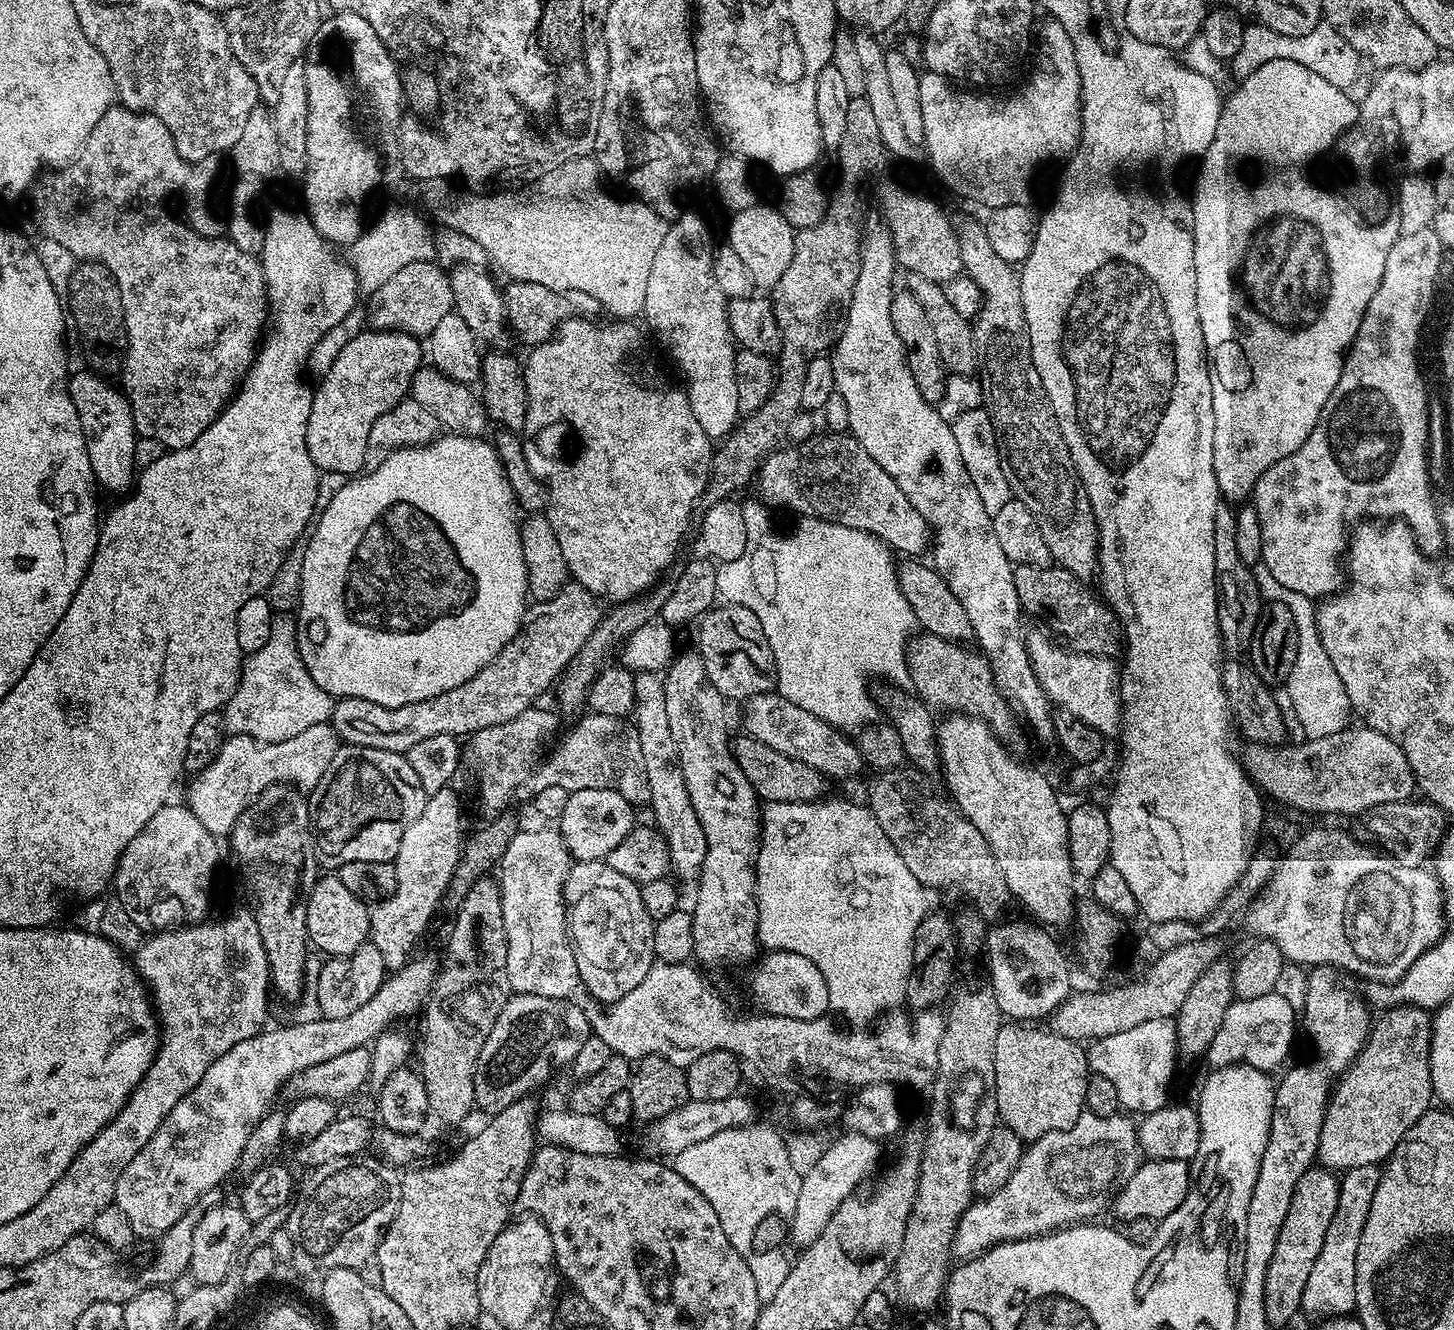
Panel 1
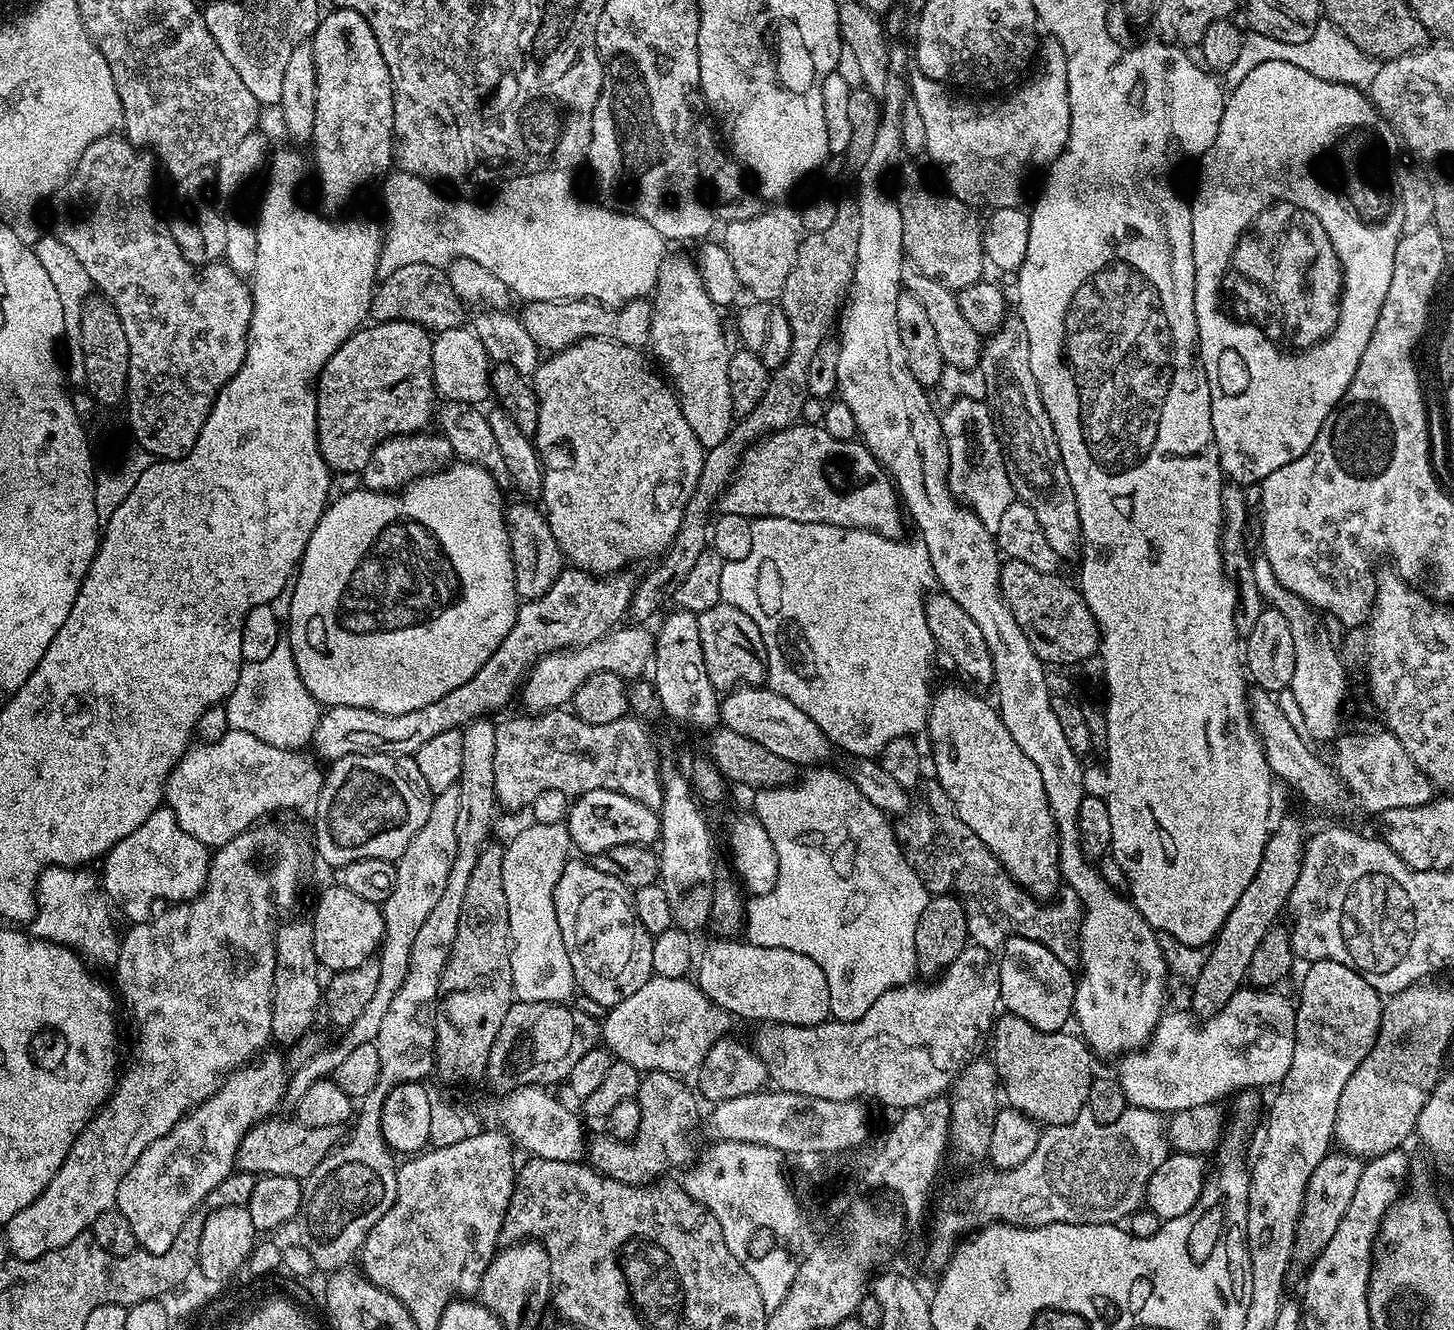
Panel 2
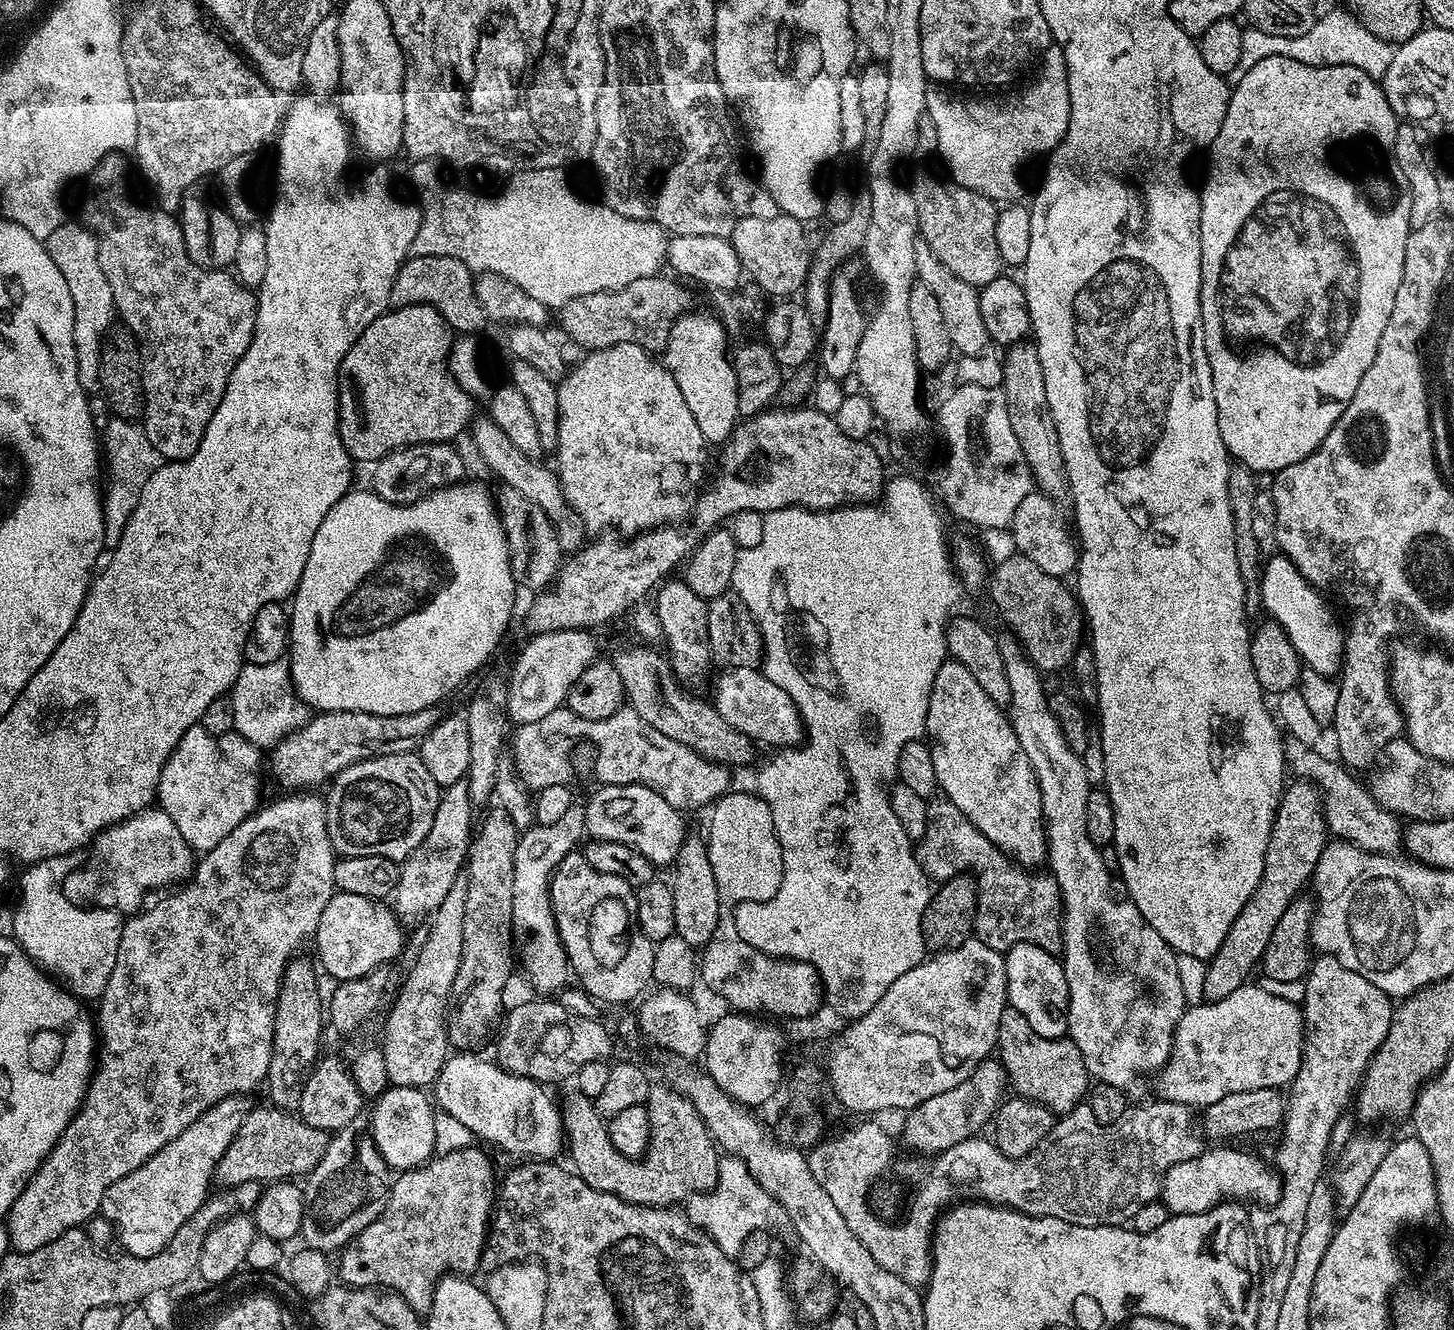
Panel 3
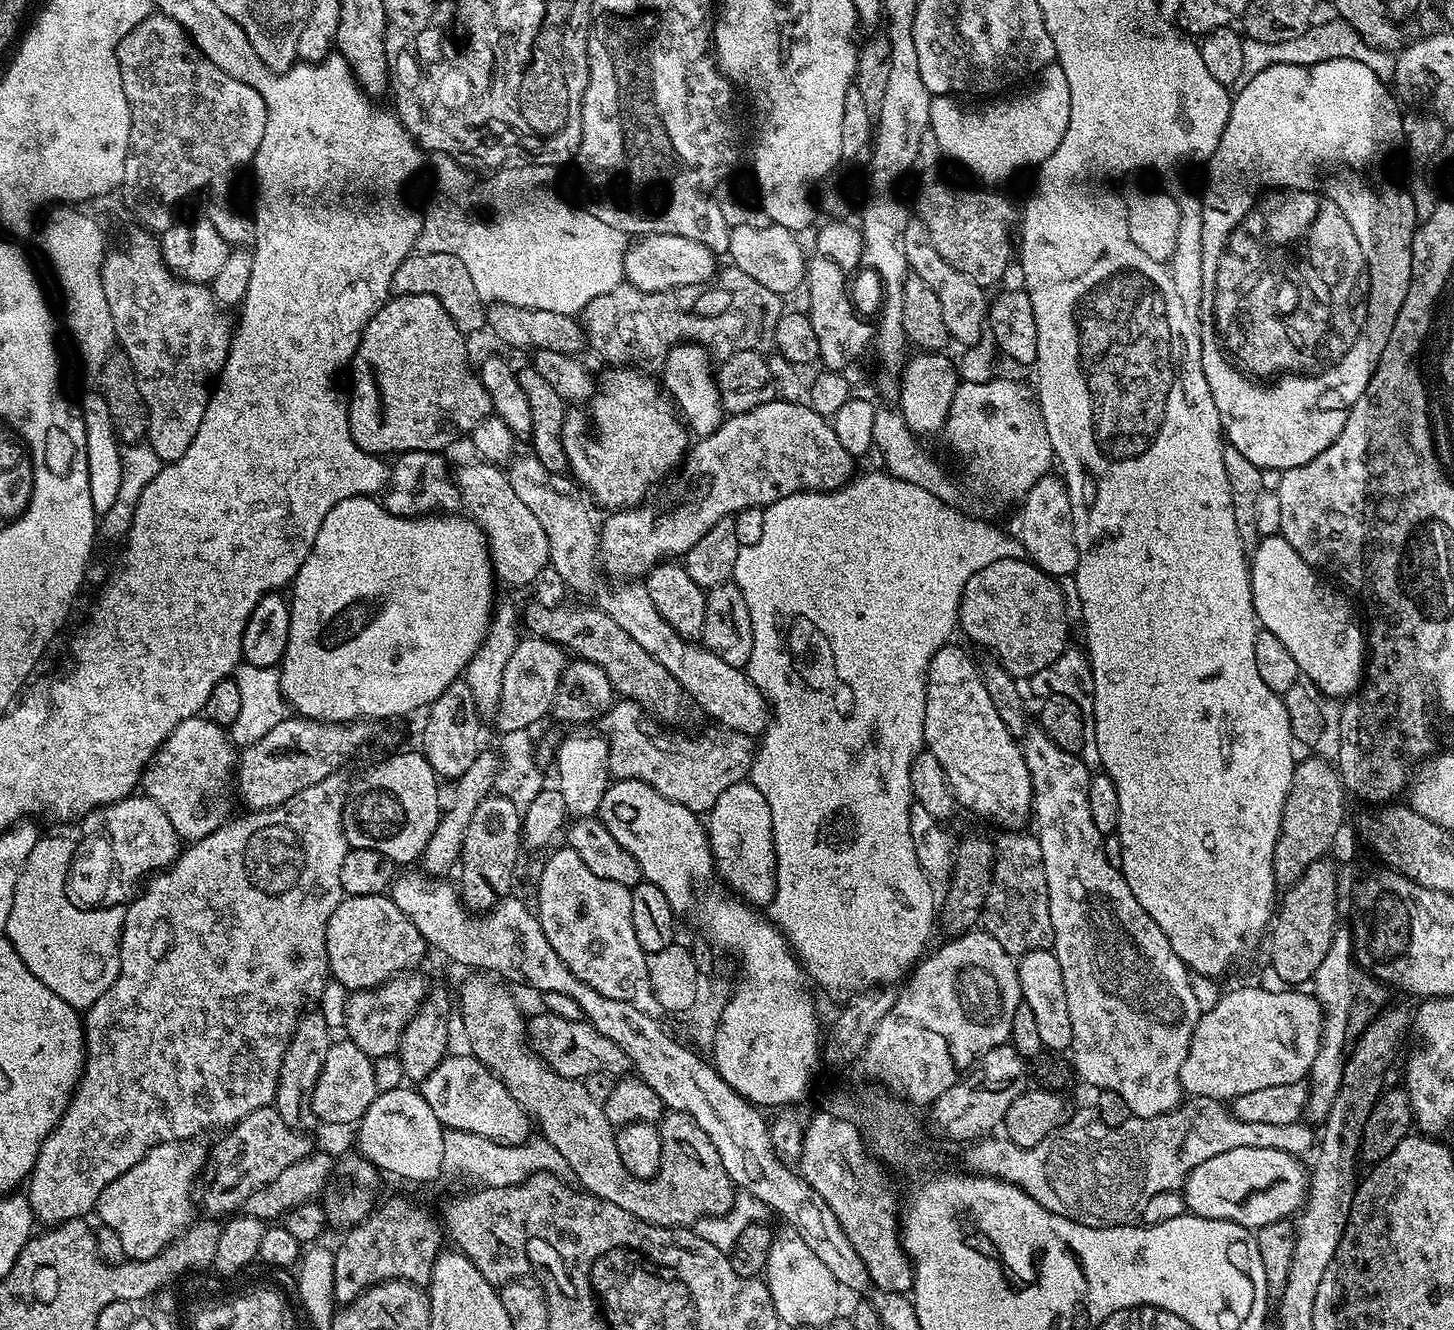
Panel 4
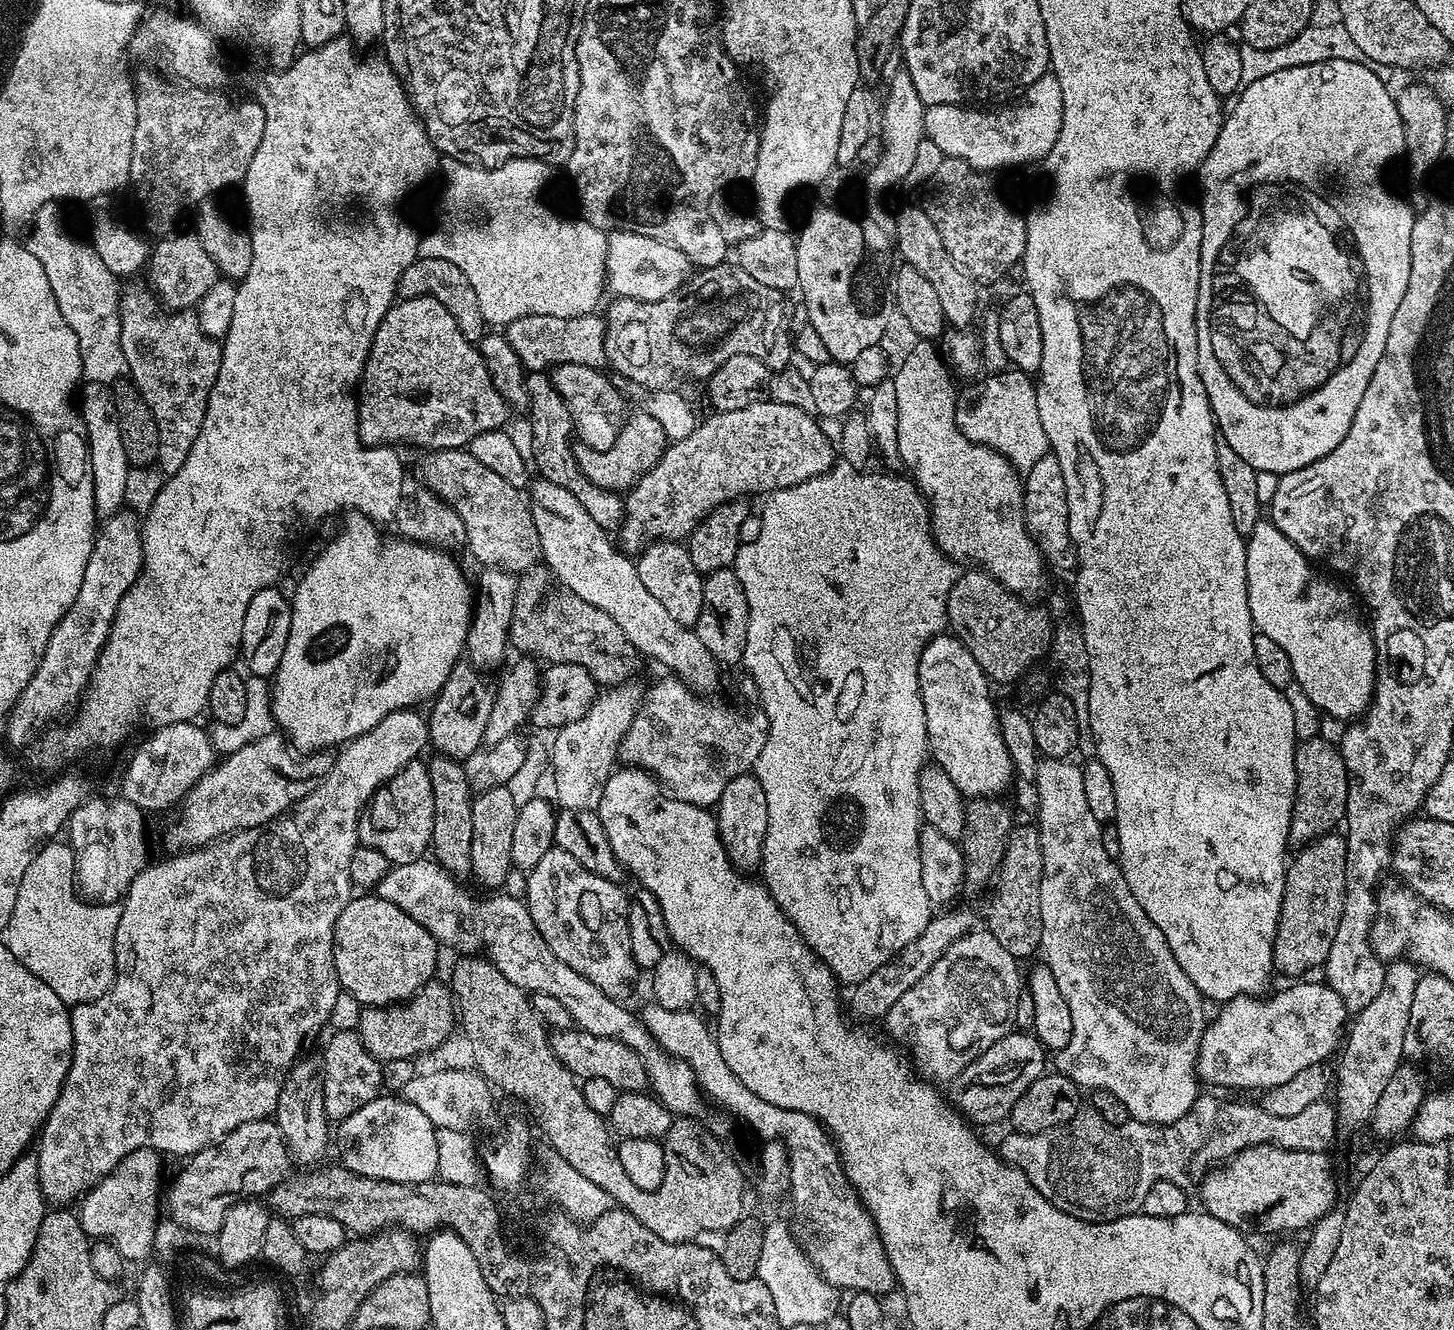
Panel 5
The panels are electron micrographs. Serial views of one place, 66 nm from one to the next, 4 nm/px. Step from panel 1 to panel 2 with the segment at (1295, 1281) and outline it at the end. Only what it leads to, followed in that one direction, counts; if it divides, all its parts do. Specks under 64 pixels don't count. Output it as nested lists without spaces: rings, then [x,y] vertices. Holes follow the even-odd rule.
[[[1332,1150],[1322,1158],[1322,1162],[1318,1162],[1318,1166],[1314,1166],[1300,1206],[1300,1217],[1296,1222],[1296,1237],[1292,1246],[1292,1259],[1296,1264],[1310,1266],[1322,1254],[1322,1250],[1326,1250],[1326,1242],[1334,1238],[1334,1230],[1338,1230],[1338,1222],[1342,1222],[1346,1206],[1350,1206],[1350,1198],[1357,1189],[1364,1165],[1365,1161],[1359,1156]]]

